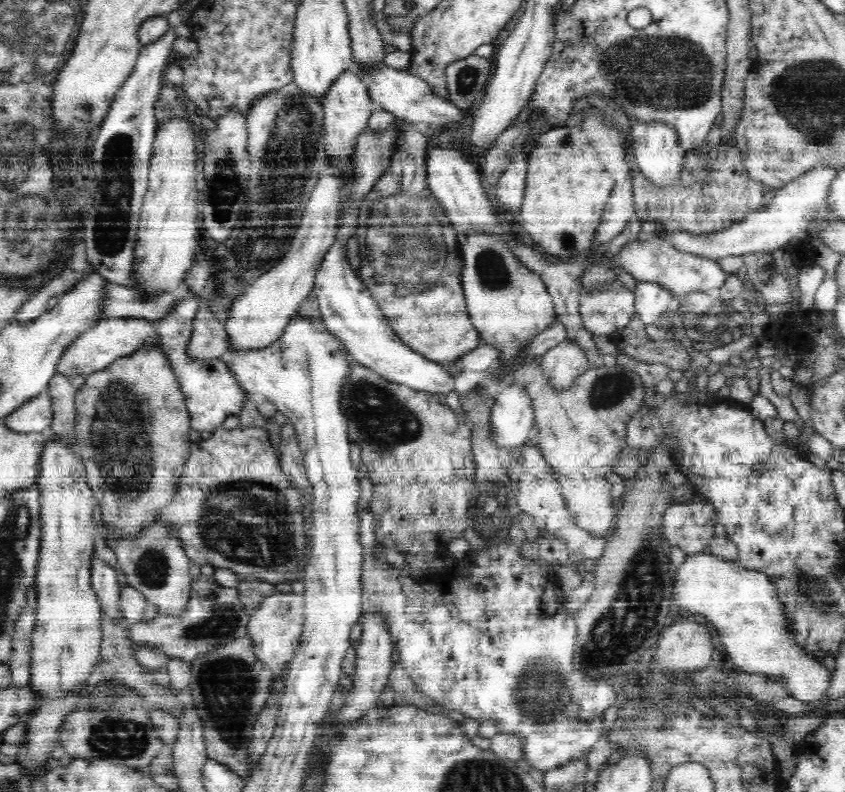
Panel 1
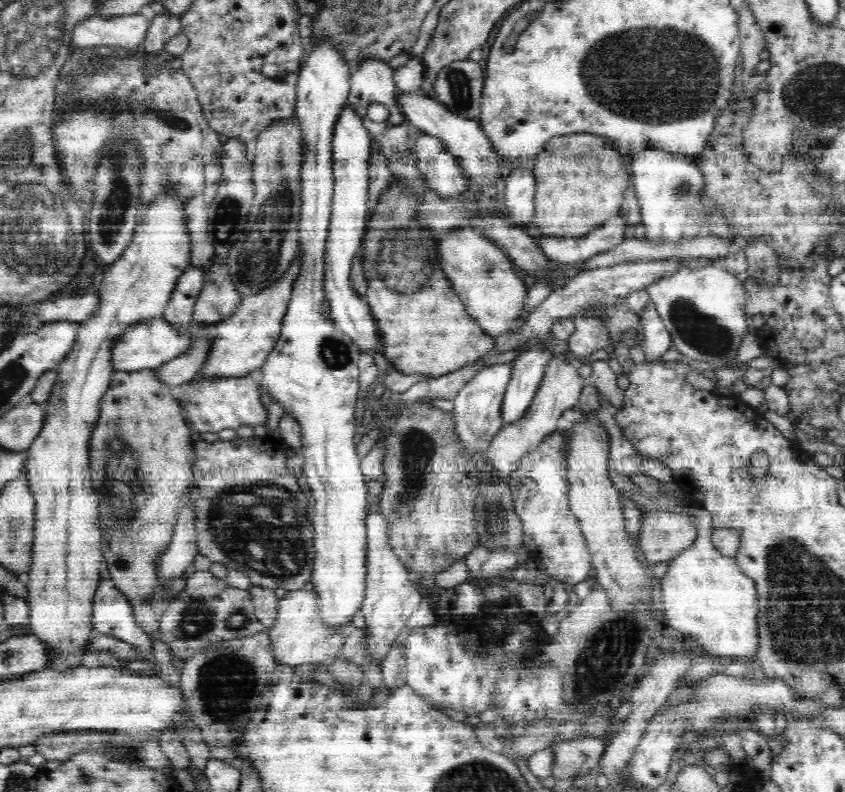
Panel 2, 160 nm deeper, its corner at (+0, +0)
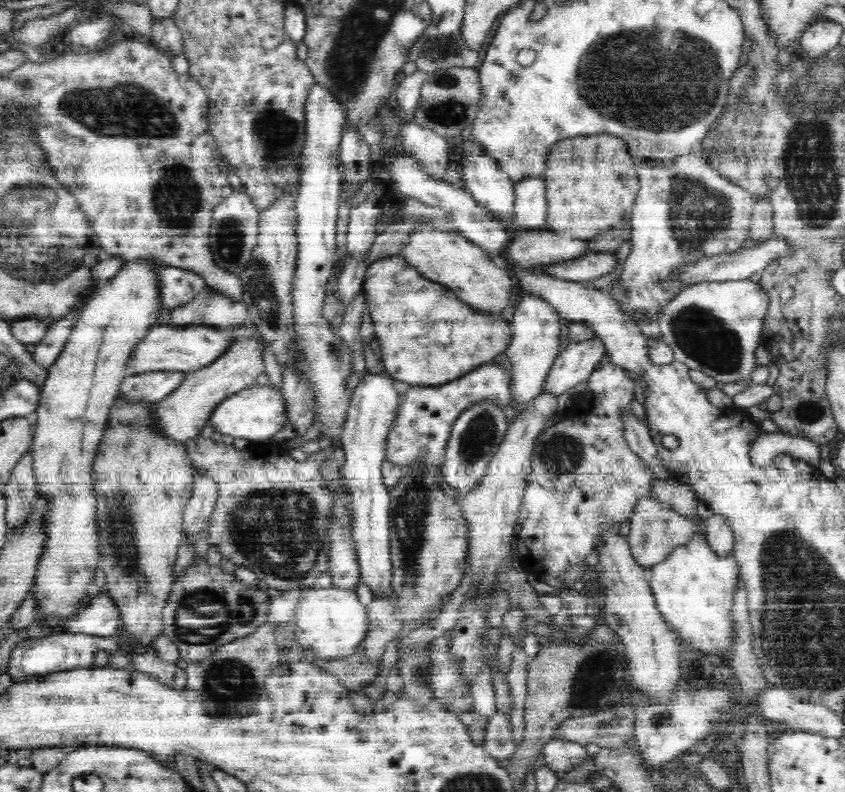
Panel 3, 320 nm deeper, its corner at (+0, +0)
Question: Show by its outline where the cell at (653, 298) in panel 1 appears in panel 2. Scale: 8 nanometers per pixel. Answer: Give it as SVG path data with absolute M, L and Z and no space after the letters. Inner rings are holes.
M651 299L648 301L647 307L638 316L640 317L640 327L644 330L642 348L645 352L646 361L664 356L672 348L673 342L660 315L655 311Z

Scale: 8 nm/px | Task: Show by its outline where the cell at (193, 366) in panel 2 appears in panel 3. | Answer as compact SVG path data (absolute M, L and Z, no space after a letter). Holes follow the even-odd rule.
M150 371L147 373L130 374L125 377L120 390L133 398L146 402L161 402L186 378L185 371Z

